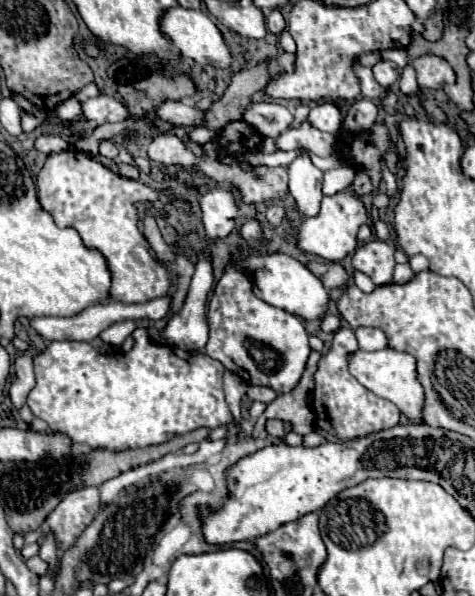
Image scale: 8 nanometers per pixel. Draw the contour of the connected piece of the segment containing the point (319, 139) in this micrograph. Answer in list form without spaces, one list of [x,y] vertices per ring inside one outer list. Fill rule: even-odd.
[[[309,120],[301,122],[297,128],[287,128],[283,134],[275,138],[277,150],[295,150],[295,148],[307,148],[315,152],[317,156],[329,156],[333,152],[335,136],[317,130]]]

